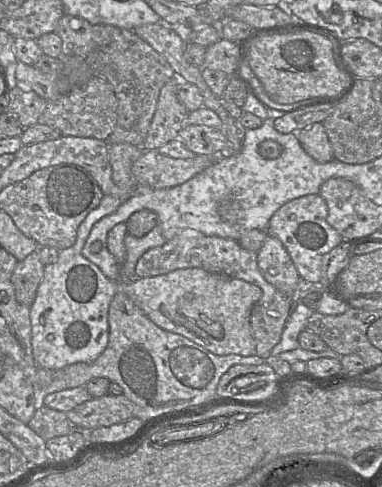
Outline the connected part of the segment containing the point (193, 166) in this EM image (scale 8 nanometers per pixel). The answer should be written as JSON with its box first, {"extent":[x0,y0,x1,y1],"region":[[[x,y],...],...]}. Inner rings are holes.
{"extent":[132,150,216,188],"region":[[[145,150],[134,162],[132,174],[138,186],[150,188],[168,188],[182,184],[209,167],[216,157],[196,155],[191,159],[175,159],[159,153],[157,150]]]}

